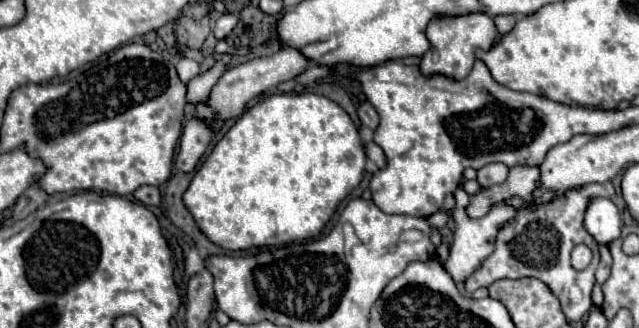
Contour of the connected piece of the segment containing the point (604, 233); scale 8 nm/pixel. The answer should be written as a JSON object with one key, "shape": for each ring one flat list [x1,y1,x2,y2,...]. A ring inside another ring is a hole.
{"shape":[[598,197,590,201,584,217,584,227,598,243,612,243,616,237,621,236,622,226,618,207,610,199]]}

